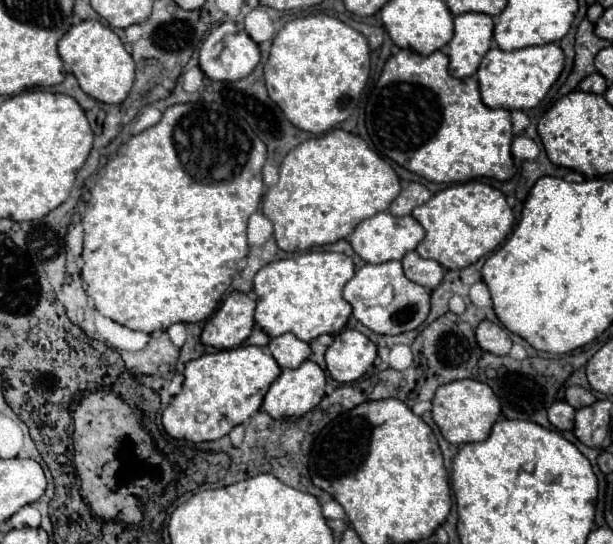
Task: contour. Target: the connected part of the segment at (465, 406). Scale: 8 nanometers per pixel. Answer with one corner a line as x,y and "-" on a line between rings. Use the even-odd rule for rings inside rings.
458,380
444,384
436,390
432,400
432,418
440,428
442,436
452,444
484,442
500,414
500,402
490,386
478,380

